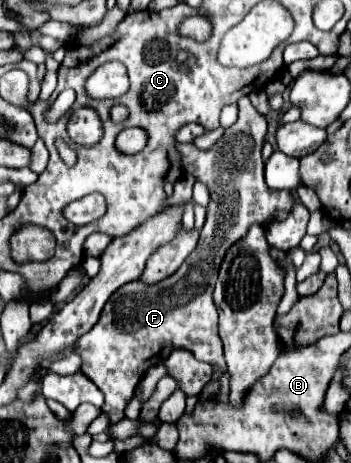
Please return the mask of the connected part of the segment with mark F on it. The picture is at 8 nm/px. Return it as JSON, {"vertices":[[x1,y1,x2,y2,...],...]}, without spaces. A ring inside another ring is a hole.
{"vertices":[[242,97,238,101,238,121,226,129,226,133,208,149,208,151,196,151,194,145,176,143,176,149,180,153,182,169,196,177,196,181,202,181,210,189,210,203,208,203,208,215,206,223,200,231,198,247,188,255,188,259,182,263,182,267,168,279,156,283,156,285,142,285,140,281,126,283,116,293,116,301,112,301,112,313,102,313,98,322,86,334,76,342,76,353,82,357,82,371,84,375,104,393,104,405,102,411,108,415,110,425,124,419,124,407,126,401,134,395,134,387,140,383,140,377,160,361,166,361,170,351,174,349,188,349,194,353,198,361,206,361,210,365,216,365,220,369,220,375,226,373,224,355,222,355,222,341,218,335,218,309,212,301,214,283,218,277,220,261,224,259,224,253,228,253,228,245,234,245,252,225,268,225,270,221,286,219,292,211,296,197,292,191,272,191,262,173,262,145,266,137,266,119,260,115,248,97],[128,309,128,319,122,317,122,313]]}

